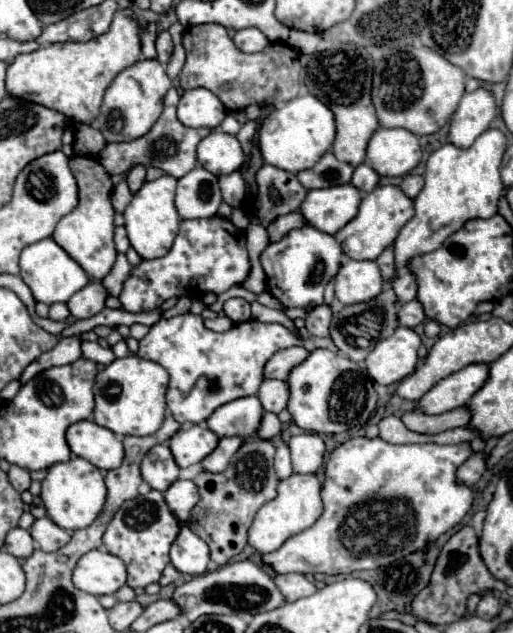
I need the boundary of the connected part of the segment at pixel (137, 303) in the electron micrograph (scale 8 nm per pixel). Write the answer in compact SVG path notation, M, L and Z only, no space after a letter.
M220 216L202 220L182 220L180 232L166 256L154 260L142 260L132 268L120 292L122 310L126 312L152 312L172 296L202 296L206 292L222 294L234 284L242 284L248 276L250 262L246 252L244 232L230 220Z

